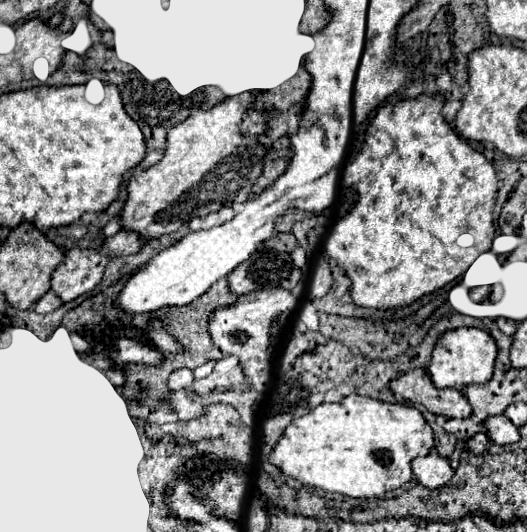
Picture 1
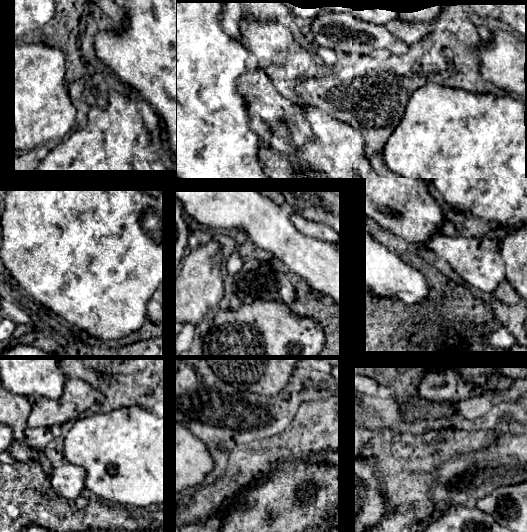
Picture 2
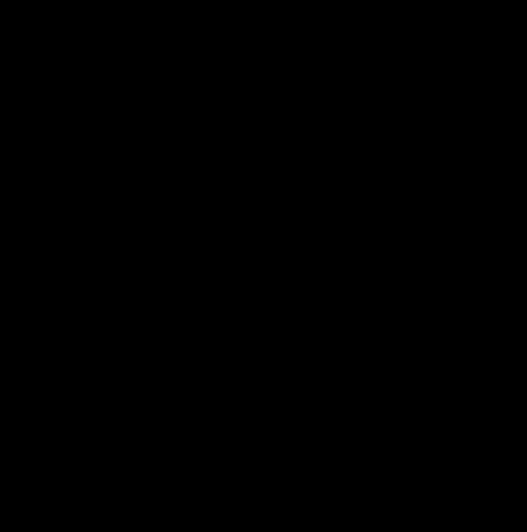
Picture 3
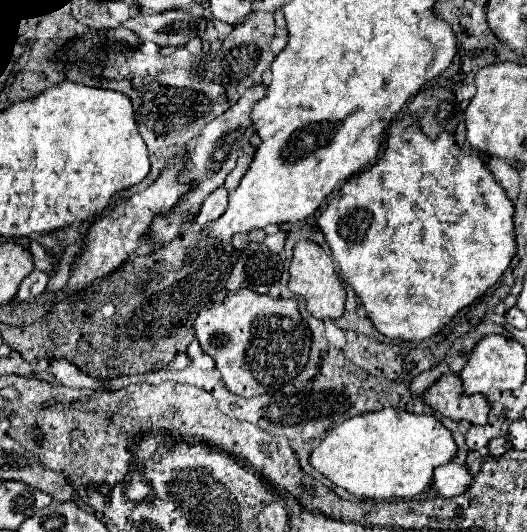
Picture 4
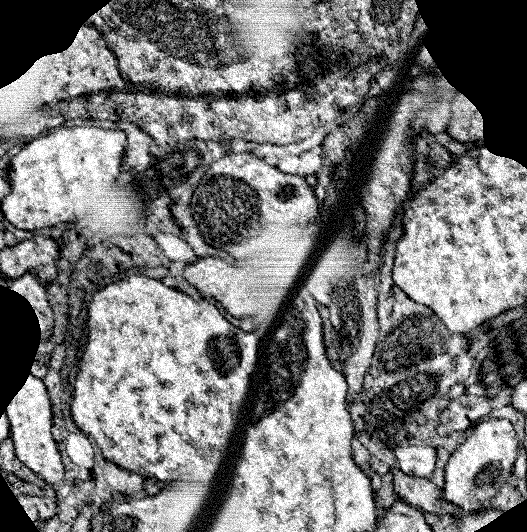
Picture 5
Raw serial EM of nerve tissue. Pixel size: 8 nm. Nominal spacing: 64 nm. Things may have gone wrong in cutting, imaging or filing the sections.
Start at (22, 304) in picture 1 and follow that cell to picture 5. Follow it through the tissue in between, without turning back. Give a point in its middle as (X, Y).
(474, 120)

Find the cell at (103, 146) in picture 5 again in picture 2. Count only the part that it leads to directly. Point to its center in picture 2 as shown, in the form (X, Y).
(130, 457)

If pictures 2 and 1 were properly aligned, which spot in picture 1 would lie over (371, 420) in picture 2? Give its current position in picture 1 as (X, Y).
(173, 410)

